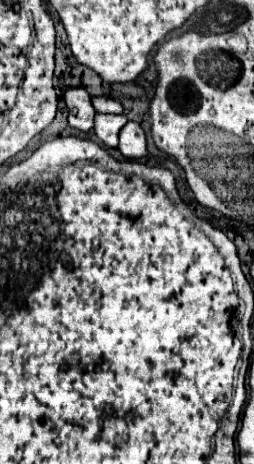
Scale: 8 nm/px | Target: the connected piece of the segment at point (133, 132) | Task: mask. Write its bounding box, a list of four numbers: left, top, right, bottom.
[118,122,146,158]

